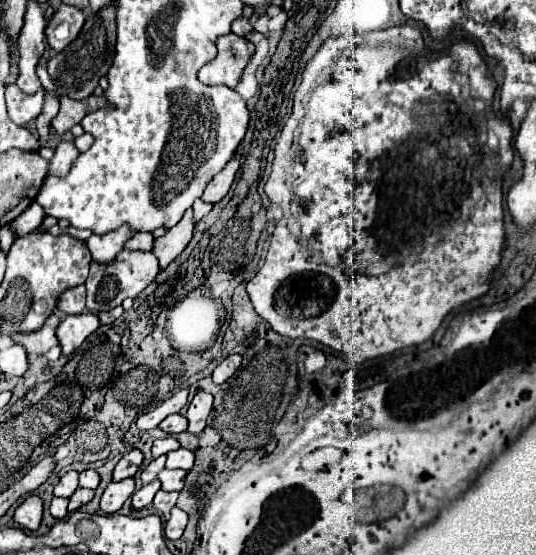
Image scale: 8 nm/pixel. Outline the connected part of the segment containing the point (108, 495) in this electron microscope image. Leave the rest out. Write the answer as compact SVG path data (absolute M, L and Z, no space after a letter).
M134 478L110 482L102 494L100 510L106 514L116 514L122 508L122 504L126 502L126 498L130 498L132 494L134 494Z

